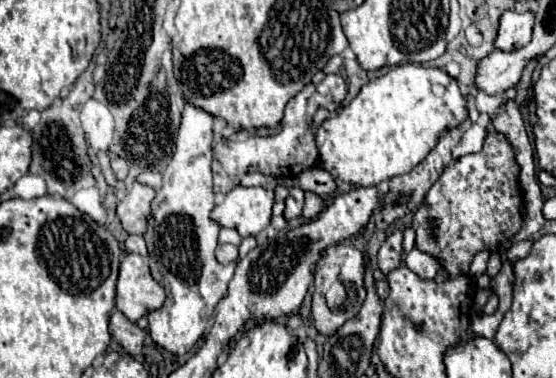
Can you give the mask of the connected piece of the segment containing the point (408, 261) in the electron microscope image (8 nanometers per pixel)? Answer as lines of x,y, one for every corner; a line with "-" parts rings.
413,248
413,250
405,256
405,266
407,266
409,270
413,270
419,278
425,278
425,280
433,280
433,278
437,276
437,272
441,270
439,262
437,262
433,256
429,256
429,254
425,254
425,252
419,252
417,248

